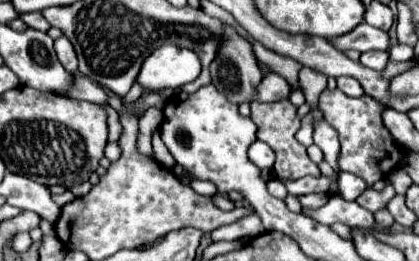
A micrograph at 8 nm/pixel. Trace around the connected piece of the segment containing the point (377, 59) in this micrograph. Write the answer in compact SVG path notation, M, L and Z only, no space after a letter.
M366 51L366 53L360 55L360 63L364 67L374 69L374 71L382 71L386 67L386 63L388 63L388 57L390 55L386 51Z

